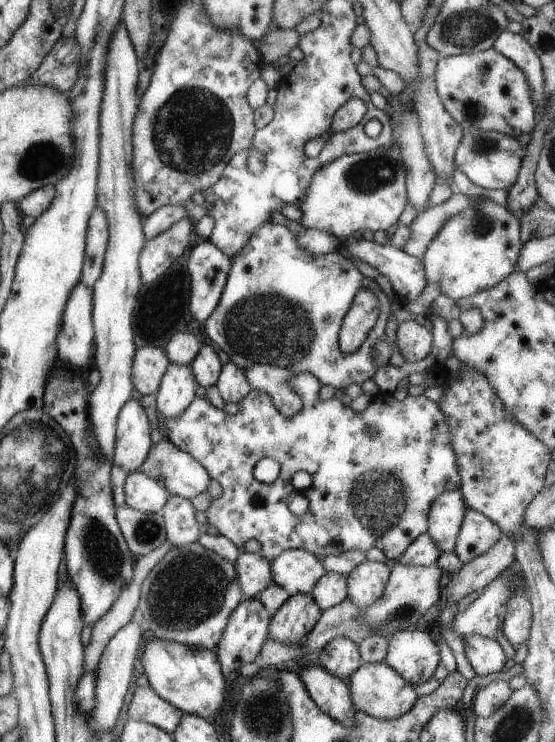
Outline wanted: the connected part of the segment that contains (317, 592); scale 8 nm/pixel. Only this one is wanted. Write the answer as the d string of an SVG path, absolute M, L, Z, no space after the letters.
M325 571L311 592L318 606L325 611L347 599L347 576Z

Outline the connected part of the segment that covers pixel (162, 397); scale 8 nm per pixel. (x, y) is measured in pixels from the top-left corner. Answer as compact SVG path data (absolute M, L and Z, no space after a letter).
M169 361L156 394L159 416L166 419L180 416L197 397L198 385L191 365Z

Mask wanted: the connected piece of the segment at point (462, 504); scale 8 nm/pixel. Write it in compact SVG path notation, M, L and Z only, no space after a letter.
M458 489L441 492L431 504L427 533L441 552L453 552L467 513L467 504Z

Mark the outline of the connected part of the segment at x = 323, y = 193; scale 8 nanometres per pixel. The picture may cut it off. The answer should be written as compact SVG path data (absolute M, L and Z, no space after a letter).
M394 142L389 149L344 155L319 168L298 206L302 217L295 226L326 230L343 243L360 230L391 232L408 202L406 169L399 144Z

